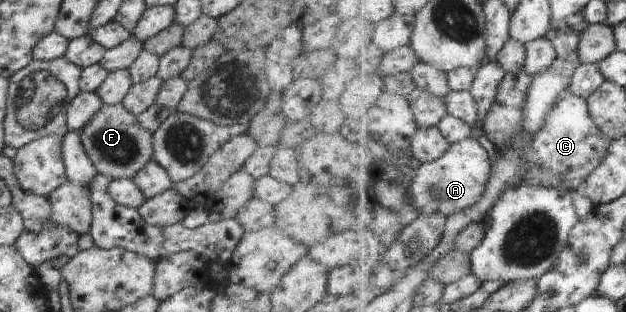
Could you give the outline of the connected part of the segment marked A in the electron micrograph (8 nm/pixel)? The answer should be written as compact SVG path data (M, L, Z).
M477 136L455 143L447 155L434 162L420 165L417 177L412 183L411 195L419 211L425 214L444 213L447 217L459 215L477 207L483 199L487 199L494 167L491 165L489 151L479 143Z

